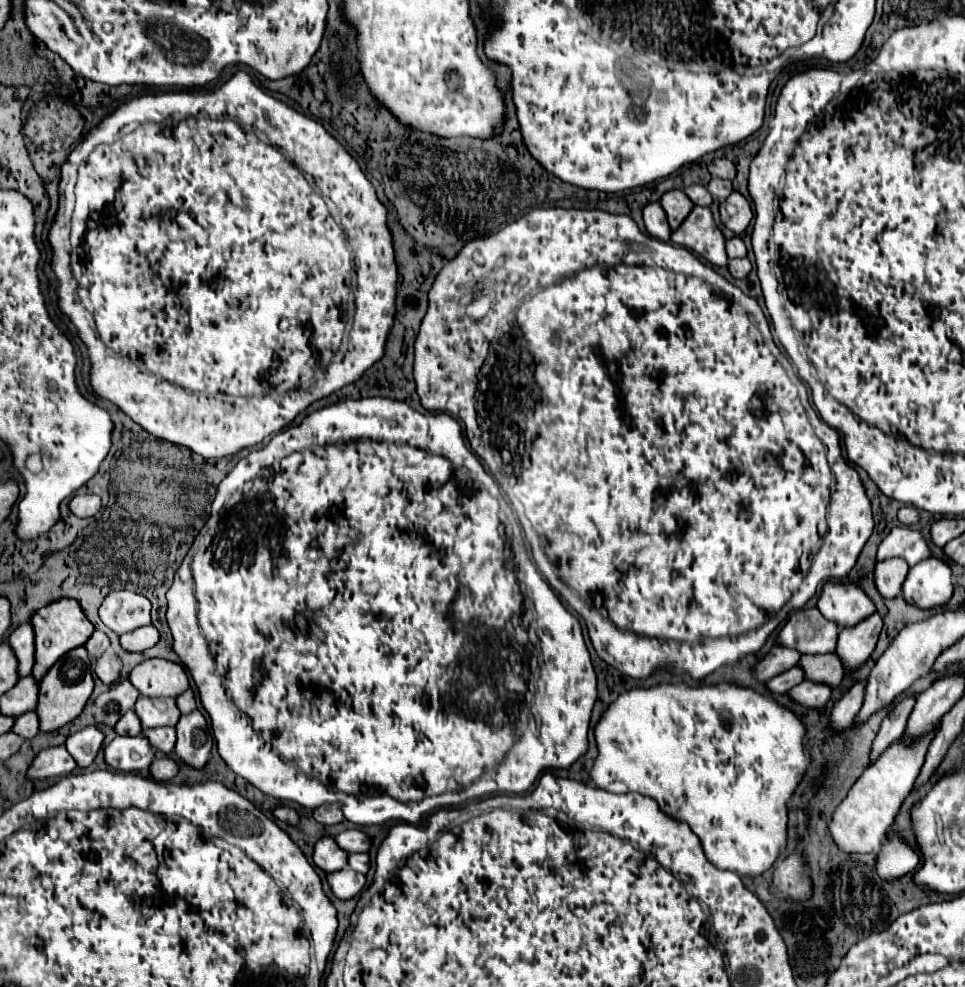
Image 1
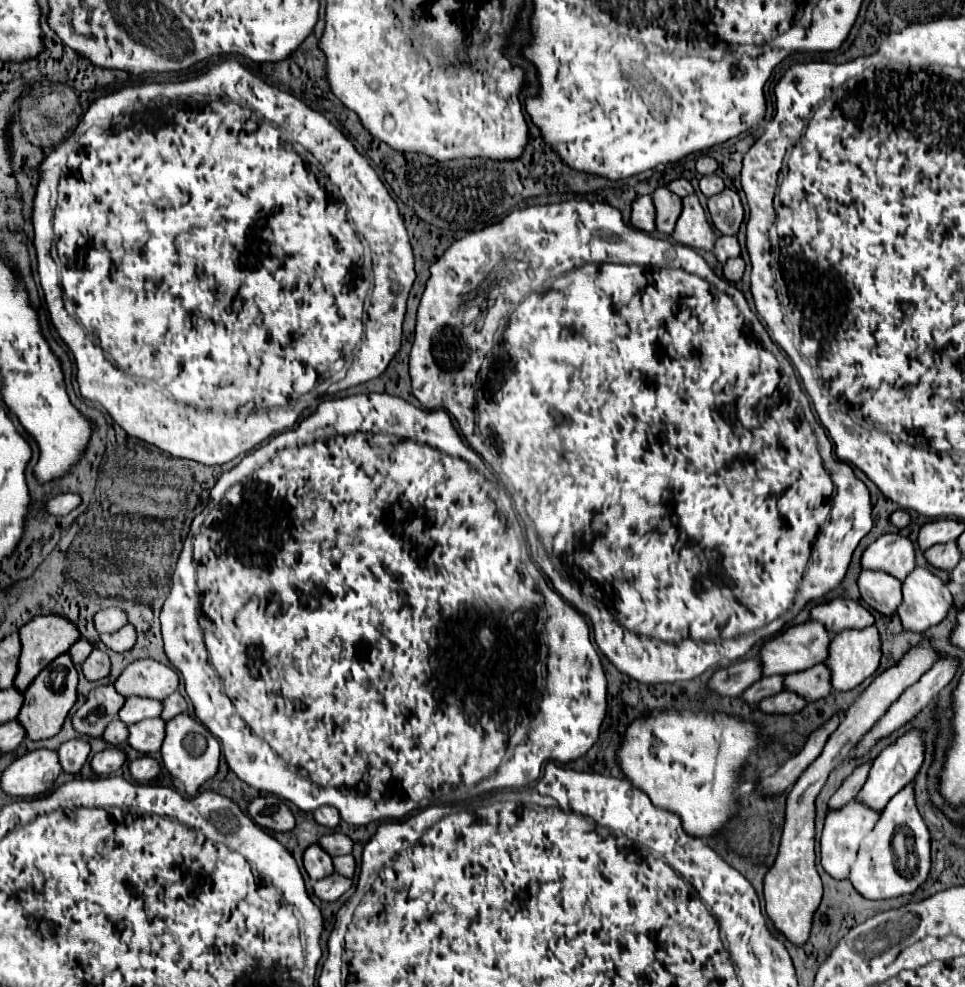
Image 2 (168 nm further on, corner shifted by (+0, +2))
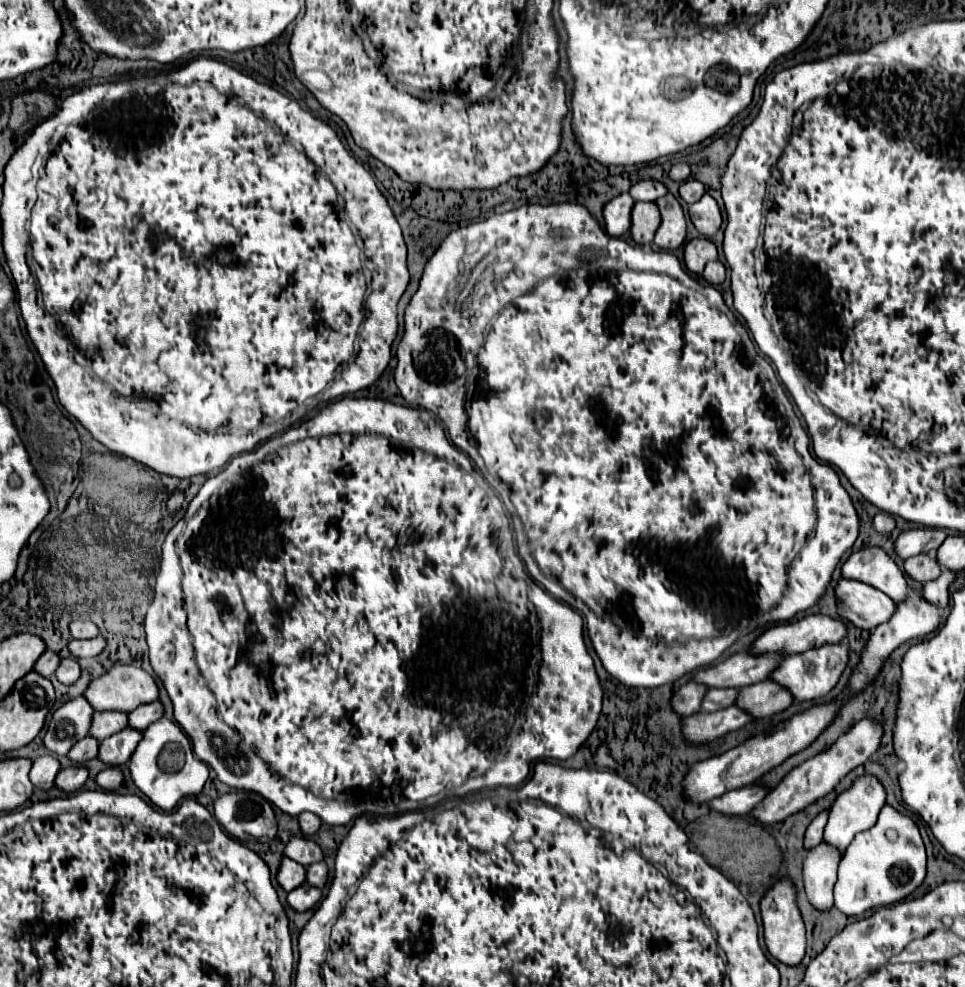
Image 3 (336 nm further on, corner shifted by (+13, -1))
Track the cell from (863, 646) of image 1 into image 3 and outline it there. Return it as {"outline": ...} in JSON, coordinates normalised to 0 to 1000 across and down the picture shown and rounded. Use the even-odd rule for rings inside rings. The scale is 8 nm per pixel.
{"outline":[[[863,651],[863,653],[853,653],[849,658],[842,658],[842,660],[813,666],[809,670],[809,676],[805,676],[805,680],[801,680],[797,688],[809,694],[811,698],[816,698],[826,712],[845,710],[845,708],[855,706],[867,694],[876,676],[878,676],[878,656],[872,651]]]}

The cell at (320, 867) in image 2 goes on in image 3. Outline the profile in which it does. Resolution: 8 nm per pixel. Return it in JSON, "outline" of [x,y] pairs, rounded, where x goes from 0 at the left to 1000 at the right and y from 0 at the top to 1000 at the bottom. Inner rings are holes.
{"outline":[[[293,870],[291,876],[289,876],[289,882],[287,882],[287,895],[299,905],[304,903],[306,899],[314,897],[316,895],[316,878],[308,876],[306,872],[302,870]]]}

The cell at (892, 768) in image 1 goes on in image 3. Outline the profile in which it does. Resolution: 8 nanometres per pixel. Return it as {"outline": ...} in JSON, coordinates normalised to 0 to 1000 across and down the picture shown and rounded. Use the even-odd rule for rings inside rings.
{"outline":[[[855,854],[838,862],[832,872],[832,895],[836,913],[847,923],[859,923],[859,919],[863,919],[863,897],[867,893],[869,872],[869,864]]]}

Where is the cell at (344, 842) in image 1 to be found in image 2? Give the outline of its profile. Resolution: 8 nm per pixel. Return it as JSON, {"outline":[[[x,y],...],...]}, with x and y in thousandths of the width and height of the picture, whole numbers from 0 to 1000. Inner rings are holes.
{"outline":[[[346,843],[346,845],[340,845],[340,847],[334,847],[330,851],[330,855],[344,867],[354,867],[354,865],[365,865],[365,857],[367,857],[367,851],[359,845],[352,845],[352,843]]]}

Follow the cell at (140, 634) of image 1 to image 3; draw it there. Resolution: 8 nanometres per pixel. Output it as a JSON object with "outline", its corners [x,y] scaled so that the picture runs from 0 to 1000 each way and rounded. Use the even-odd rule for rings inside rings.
{"outline":[[[96,645],[96,647],[74,647],[72,649],[72,662],[78,668],[86,668],[86,666],[98,666],[107,660],[109,656],[109,647],[107,645]]]}

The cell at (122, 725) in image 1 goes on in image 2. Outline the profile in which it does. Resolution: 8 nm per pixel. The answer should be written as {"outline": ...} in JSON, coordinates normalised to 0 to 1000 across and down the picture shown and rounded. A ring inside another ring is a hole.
{"outline":[[[118,729],[110,742],[108,742],[108,750],[112,750],[116,756],[128,756],[133,750],[133,736],[126,734],[126,729]]]}

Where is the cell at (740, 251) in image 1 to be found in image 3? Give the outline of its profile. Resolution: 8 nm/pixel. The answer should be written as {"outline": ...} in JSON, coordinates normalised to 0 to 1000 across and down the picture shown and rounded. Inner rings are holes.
{"outline":[[[722,240],[722,242],[712,244],[708,254],[710,254],[710,271],[712,271],[712,275],[722,277],[722,279],[728,277],[731,266],[743,262],[743,250],[731,240]]]}

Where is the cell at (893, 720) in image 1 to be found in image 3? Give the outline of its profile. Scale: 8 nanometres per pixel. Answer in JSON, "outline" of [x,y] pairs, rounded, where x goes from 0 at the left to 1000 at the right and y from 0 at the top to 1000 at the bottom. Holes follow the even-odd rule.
{"outline":[[[859,822],[849,824],[842,830],[842,834],[836,838],[836,844],[834,844],[834,862],[840,862],[840,860],[845,860],[851,854],[851,850],[853,850],[853,838],[857,834],[857,824]]]}

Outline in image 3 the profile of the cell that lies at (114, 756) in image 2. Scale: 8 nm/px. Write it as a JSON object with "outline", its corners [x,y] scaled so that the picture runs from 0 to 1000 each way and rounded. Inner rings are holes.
{"outline":[[[76,775],[59,783],[57,797],[65,803],[78,803],[82,801],[82,797],[86,797],[88,789],[90,789],[90,779],[86,775]]]}

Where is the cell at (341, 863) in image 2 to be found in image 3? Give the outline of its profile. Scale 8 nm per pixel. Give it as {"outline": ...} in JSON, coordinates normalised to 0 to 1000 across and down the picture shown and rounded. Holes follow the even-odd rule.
{"outline":[[[333,872],[333,874],[324,874],[318,878],[318,891],[316,891],[320,897],[324,899],[335,899],[337,893],[339,893],[339,876]]]}

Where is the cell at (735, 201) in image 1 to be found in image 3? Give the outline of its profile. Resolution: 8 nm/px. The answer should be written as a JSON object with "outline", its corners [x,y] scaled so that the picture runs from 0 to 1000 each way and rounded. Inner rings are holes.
{"outline":[[[731,196],[722,206],[718,206],[714,210],[714,220],[716,220],[720,232],[728,240],[739,240],[745,234],[747,224],[749,224],[745,208],[735,196]]]}

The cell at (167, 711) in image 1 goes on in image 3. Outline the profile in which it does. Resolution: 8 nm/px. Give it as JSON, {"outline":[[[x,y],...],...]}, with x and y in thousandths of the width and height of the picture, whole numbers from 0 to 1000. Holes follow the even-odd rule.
{"outline":[[[107,720],[96,724],[96,735],[92,739],[92,745],[101,751],[107,751],[115,747],[117,743],[123,743],[132,737],[132,724],[123,720]]]}

